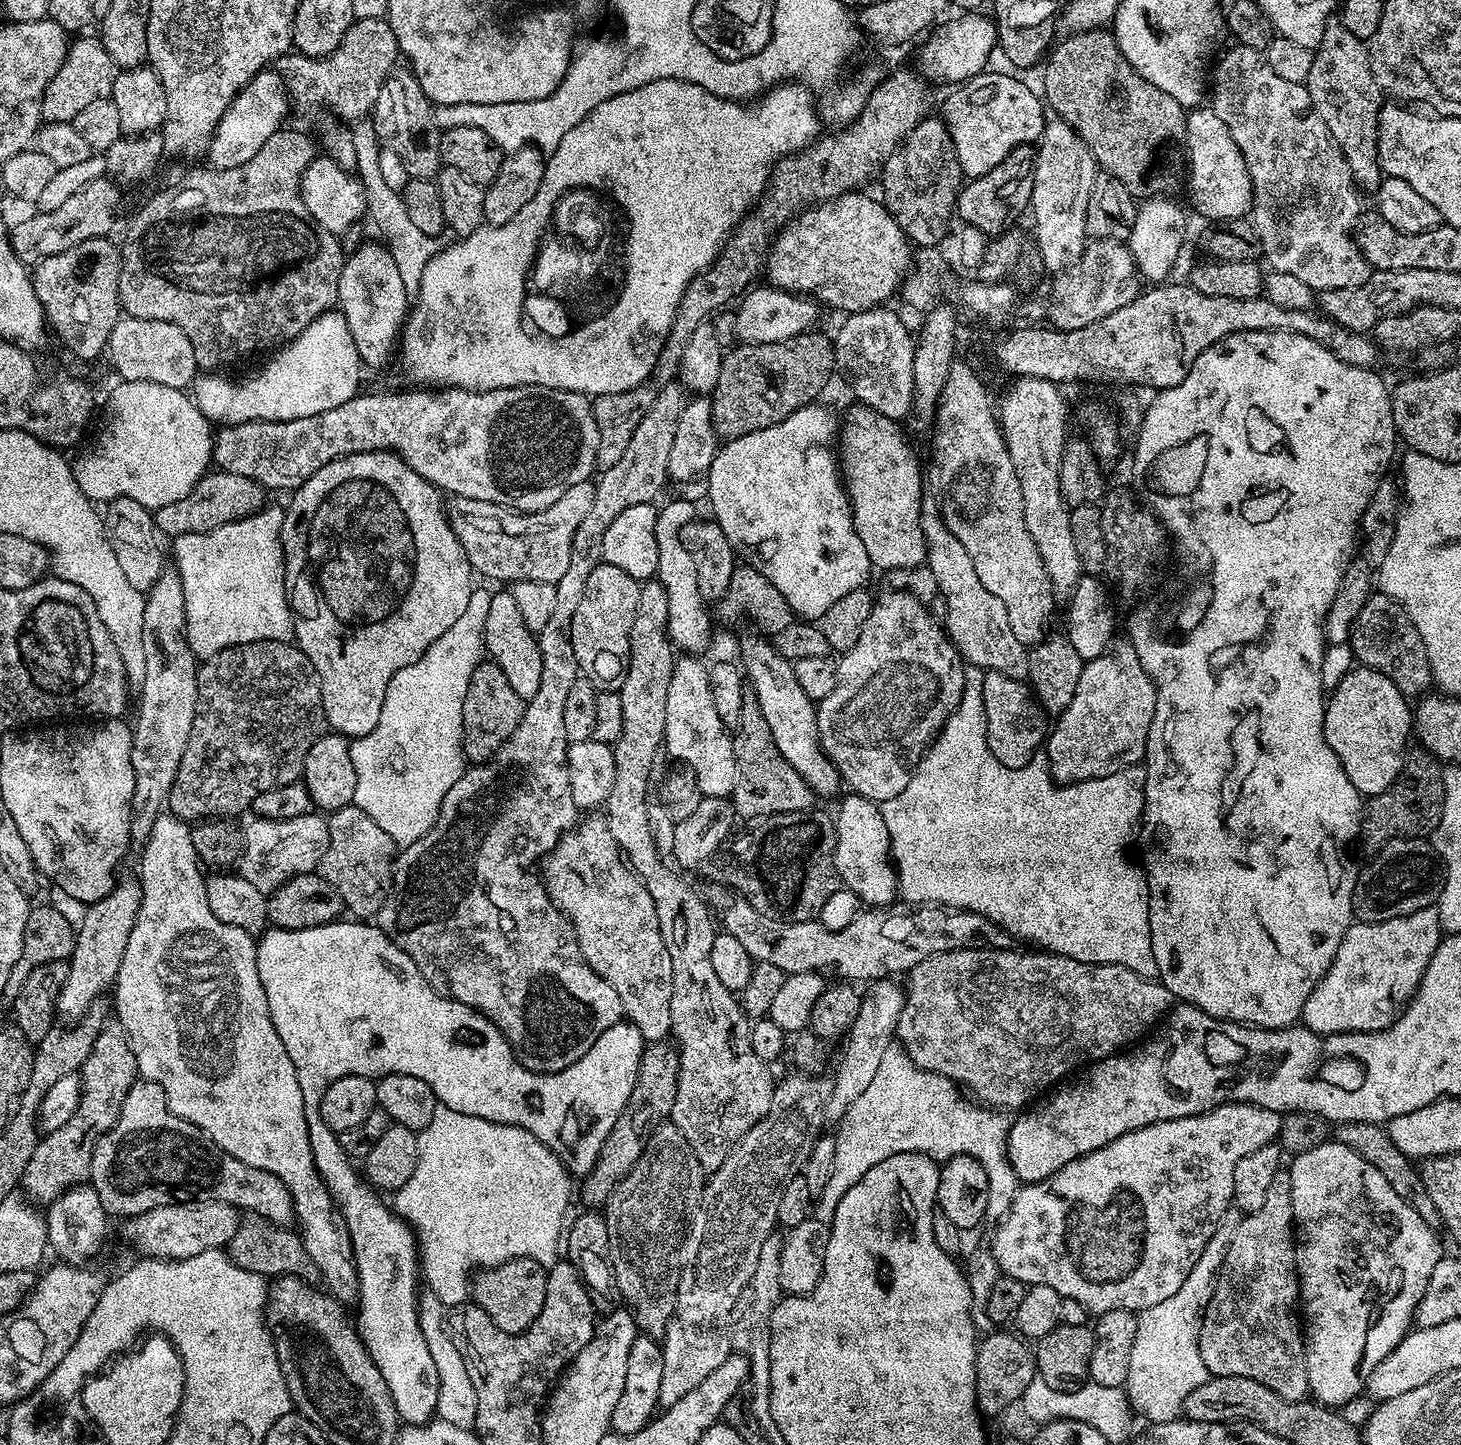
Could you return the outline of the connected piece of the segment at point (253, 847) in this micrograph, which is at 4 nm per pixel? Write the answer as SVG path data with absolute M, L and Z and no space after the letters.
M309 814L302 818L286 818L285 820L261 820L252 818L247 825L243 825L244 851L240 853L238 861L238 874L258 886L265 894L271 894L281 888L291 876L301 876L304 872L316 872L320 860L326 854L328 845L328 822L323 815Z

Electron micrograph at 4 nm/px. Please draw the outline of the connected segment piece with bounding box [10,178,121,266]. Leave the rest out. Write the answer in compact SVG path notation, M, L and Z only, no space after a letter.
M101 178L82 186L78 194L74 194L62 206L54 210L33 211L33 216L25 218L21 224L13 223L10 228L12 249L22 263L35 266L40 261L54 254L62 254L62 250L70 250L87 240L99 236L111 237L112 227L116 224L116 215L120 212L121 185L112 178Z

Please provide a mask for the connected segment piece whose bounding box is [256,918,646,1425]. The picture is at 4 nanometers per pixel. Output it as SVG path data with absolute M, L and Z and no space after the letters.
M341 918L339 920L332 920L330 923L323 924L322 926L310 926L302 930L269 927L256 940L256 961L258 962L258 978L262 978L262 990L266 990L266 1002L270 1006L270 1018L274 1022L274 1030L278 1030L278 1038L282 1038L282 1046L286 1046L286 1054L290 1054L290 1062L294 1062L294 1074L298 1074L298 1086L302 1086L302 1102L306 1110L306 1120L309 1122L308 1133L310 1134L310 1150L314 1154L314 1165L317 1167L318 1174L321 1175L322 1182L327 1186L329 1194L335 1200L336 1206L340 1209L350 1234L353 1262L356 1264L358 1286L360 1287L358 1307L355 1309L355 1311L357 1310L356 1316L354 1312L356 1332L360 1335L360 1340L366 1346L374 1366L378 1366L378 1374L382 1374L382 1378L386 1378L386 1386L390 1390L390 1398L394 1398L397 1417L405 1425L426 1424L436 1416L436 1407L438 1406L438 1369L434 1367L434 1357L430 1355L430 1350L426 1347L426 1338L422 1338L422 1326L418 1326L422 1265L418 1255L416 1234L411 1226L403 1218L397 1216L389 1205L387 1208L380 1201L382 1199L381 1193L373 1188L367 1179L361 1175L357 1165L356 1168L352 1165L355 1163L342 1150L337 1133L332 1132L330 1126L326 1126L322 1122L316 1122L320 1114L322 1094L326 1094L330 1082L338 1082L338 1078L346 1078L347 1076L379 1078L389 1076L390 1074L410 1074L413 1078L422 1078L422 1082L426 1082L426 1086L430 1086L430 1090L434 1090L437 1101L443 1107L454 1110L458 1114L470 1114L474 1118L486 1118L486 1122L518 1126L522 1130L534 1134L534 1138L538 1138L538 1142L542 1142L547 1146L564 1163L565 1168L568 1169L573 1177L583 1178L590 1175L594 1170L594 1166L602 1154L602 1146L606 1142L610 1130L614 1130L614 1122L618 1122L618 1118L634 1090L634 1082L638 1078L638 1066L646 1047L646 1041L638 1030L638 1026L621 1022L610 1026L610 1030L606 1030L606 1034L602 1034L602 1038L598 1038L598 1042L594 1042L594 1046L590 1046L590 1050L586 1050L586 1054L582 1054L582 1058L578 1058L578 1062L566 1066L566 1070L531 1072L526 1066L522 1066L522 1062L516 1057L515 1052L512 1051L510 1042L504 1037L502 1030L498 1030L498 1026L494 1026L494 1022L490 1022L490 1018L486 1018L477 1008L471 1008L462 1002L452 999L451 996L444 996L437 992L436 989L430 986L430 982L426 982L422 970L418 970L418 966L414 966L414 962L410 957L382 929L375 923L361 922L356 918Z

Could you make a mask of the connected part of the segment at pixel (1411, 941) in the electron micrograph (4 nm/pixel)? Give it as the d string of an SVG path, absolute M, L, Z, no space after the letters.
M1436 906L1377 924L1352 923L1338 946L1338 954L1334 954L1334 962L1306 998L1303 1027L1321 1036L1389 1028L1418 990L1441 939L1440 909Z

